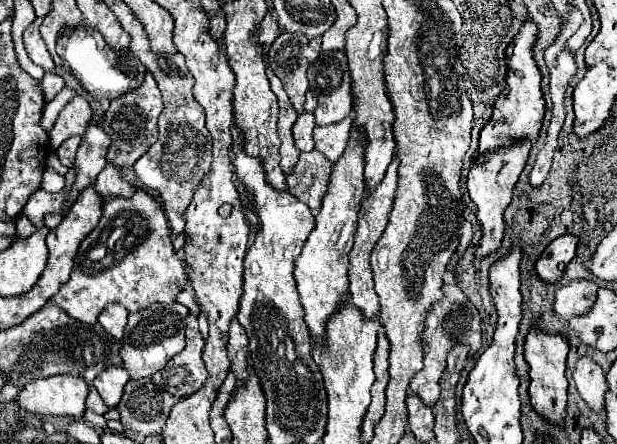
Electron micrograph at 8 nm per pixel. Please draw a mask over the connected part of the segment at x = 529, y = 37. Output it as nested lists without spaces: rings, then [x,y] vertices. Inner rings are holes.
[[[527,18],[519,30],[519,34],[513,38],[513,42],[507,48],[507,78],[505,88],[495,100],[493,116],[487,122],[487,126],[481,130],[481,144],[477,154],[487,156],[491,148],[497,146],[509,146],[517,138],[529,138],[531,142],[537,140],[537,132],[541,128],[543,112],[545,112],[545,100],[541,92],[541,72],[533,58],[533,42],[537,38],[537,24]]]

